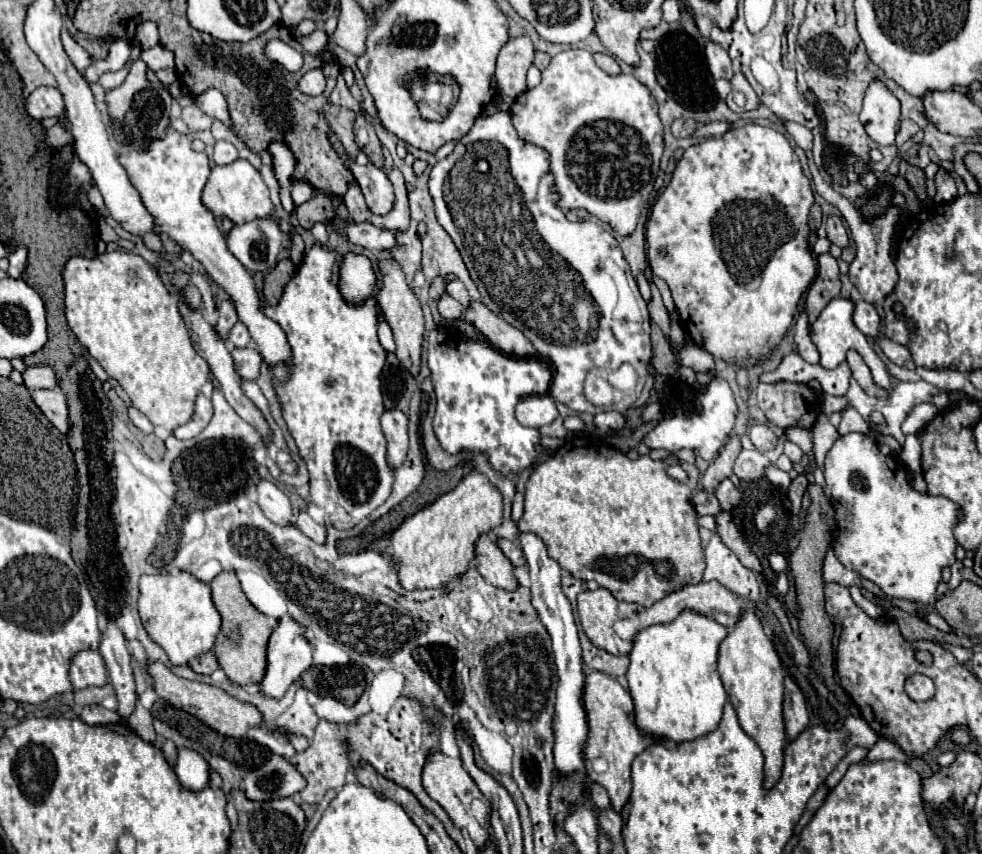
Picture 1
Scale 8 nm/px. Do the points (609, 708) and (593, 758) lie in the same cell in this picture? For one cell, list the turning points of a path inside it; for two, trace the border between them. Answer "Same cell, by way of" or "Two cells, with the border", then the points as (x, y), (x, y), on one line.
Same cell, by way of (597, 734)

